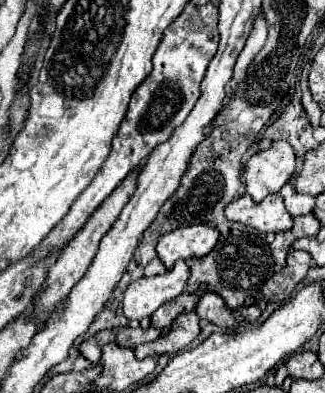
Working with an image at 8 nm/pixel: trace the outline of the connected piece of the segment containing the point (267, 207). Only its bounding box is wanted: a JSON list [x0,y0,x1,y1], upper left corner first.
[225,193,293,233]

